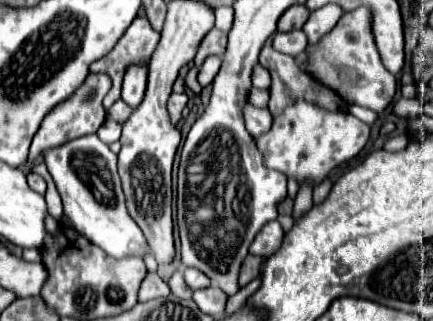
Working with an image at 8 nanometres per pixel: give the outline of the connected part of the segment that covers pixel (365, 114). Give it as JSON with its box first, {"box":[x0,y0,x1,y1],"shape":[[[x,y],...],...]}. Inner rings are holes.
{"box":[350,104,378,124],"shape":[[[358,104],[350,106],[350,114],[354,114],[358,120],[362,120],[362,122],[366,122],[366,124],[374,124],[376,118],[378,118],[378,114],[376,114],[374,110],[364,108],[364,106],[358,106]]]}

